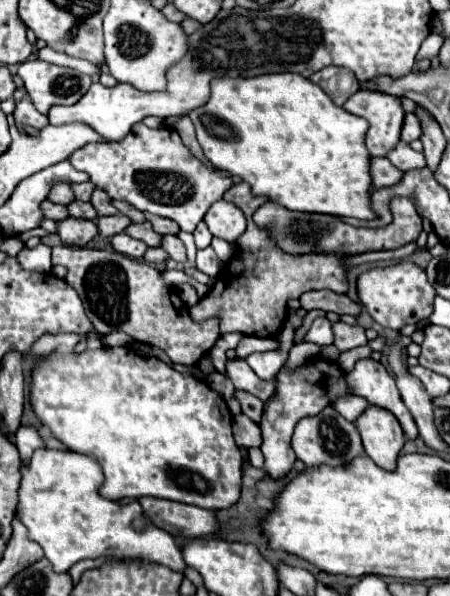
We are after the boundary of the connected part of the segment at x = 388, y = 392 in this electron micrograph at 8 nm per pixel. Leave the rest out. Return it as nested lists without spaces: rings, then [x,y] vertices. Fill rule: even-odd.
[[[361,359],[355,363],[355,369],[345,375],[345,379],[353,395],[367,399],[369,405],[375,405],[393,413],[403,427],[405,439],[417,439],[419,431],[415,427],[415,421],[411,419],[411,413],[407,411],[397,391],[395,379],[385,365],[381,365],[379,361]]]

